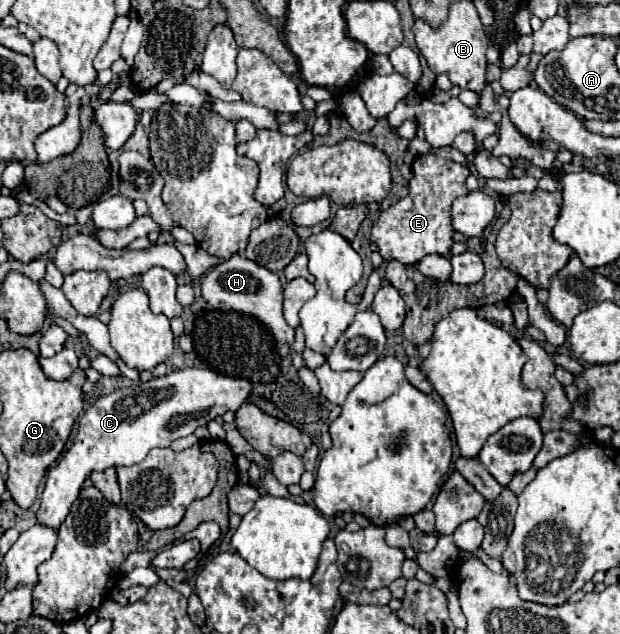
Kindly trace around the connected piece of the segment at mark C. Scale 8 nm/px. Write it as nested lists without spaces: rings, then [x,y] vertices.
[[[182,368],[162,378],[140,382],[134,388],[118,388],[100,396],[80,418],[76,440],[64,454],[64,460],[48,470],[38,522],[58,528],[92,470],[134,466],[152,448],[170,448],[174,440],[194,434],[196,428],[208,426],[210,420],[224,416],[228,410],[236,412],[248,394],[248,380],[228,378],[208,368]]]

